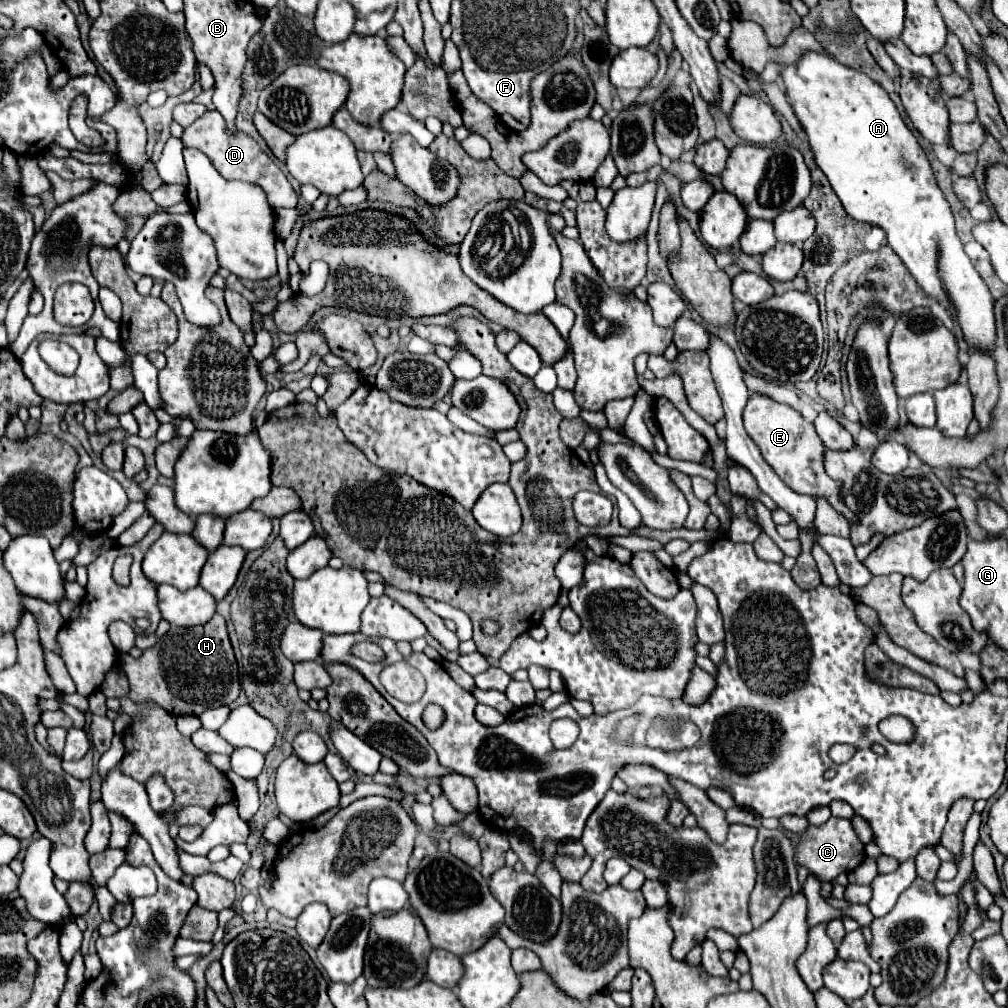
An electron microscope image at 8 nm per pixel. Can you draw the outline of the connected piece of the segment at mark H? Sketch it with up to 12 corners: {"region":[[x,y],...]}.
{"region":[[226,620],[172,626],[138,660],[128,698],[200,716],[240,694]]}

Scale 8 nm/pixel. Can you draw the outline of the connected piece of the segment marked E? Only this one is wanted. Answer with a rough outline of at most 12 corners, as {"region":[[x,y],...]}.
{"region":[[752,394],[744,428],[780,480],[850,524],[824,444],[794,408]]}

